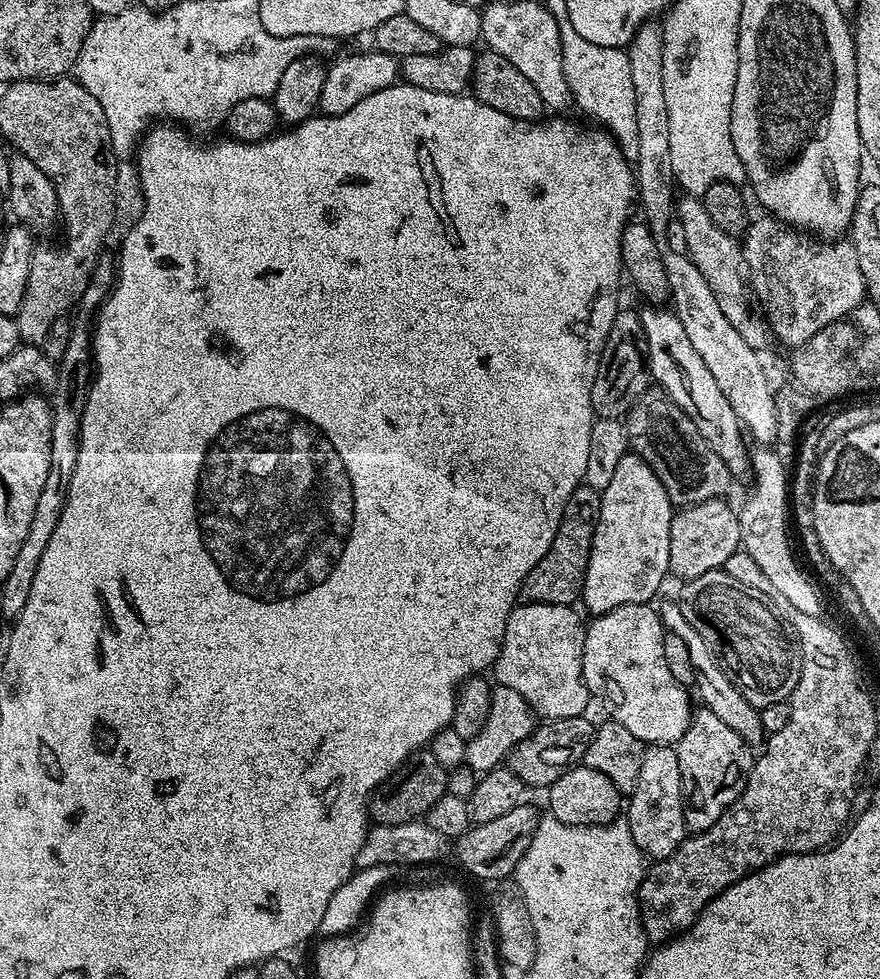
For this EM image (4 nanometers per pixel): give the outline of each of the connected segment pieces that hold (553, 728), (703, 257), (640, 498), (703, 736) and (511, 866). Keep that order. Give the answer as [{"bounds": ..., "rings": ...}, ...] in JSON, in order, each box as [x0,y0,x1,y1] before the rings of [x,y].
[{"bounds":[506,715,595,790],"rings":[[[583,715],[541,723],[514,746],[506,761],[507,767],[518,775],[525,787],[541,790],[551,787],[565,769],[583,757],[587,746],[592,742],[595,725],[588,719],[589,717]]]},{"bounds":[674,194,770,350],"rings":[[[687,194],[681,197],[681,200],[679,197],[675,201],[674,216],[680,221],[682,234],[686,234],[687,256],[702,272],[703,278],[706,278],[706,283],[710,286],[719,309],[726,314],[727,321],[734,326],[734,329],[742,334],[743,341],[752,348],[764,350],[768,340],[770,341],[770,329],[763,315],[755,316],[752,313],[754,304],[750,299],[750,285],[746,279],[741,241],[735,236],[726,234],[726,230],[718,230],[718,226],[714,226],[714,218],[706,214],[706,206],[701,197]]]},{"bounds":[580,454,674,617],"rings":[[[629,454],[618,462],[610,486],[600,492],[600,513],[594,530],[590,562],[586,566],[580,600],[593,617],[618,610],[618,606],[655,601],[664,579],[669,579],[670,522],[674,505],[662,482],[641,456]]]},{"bounds":[674,707,754,834],"rings":[[[706,707],[693,711],[686,734],[682,734],[674,747],[678,754],[678,770],[682,770],[685,829],[692,834],[707,832],[742,794],[746,773],[754,763],[753,749],[722,722],[718,714]]]},{"bounds":[455,802,541,882],"rings":[[[521,802],[514,806],[514,810],[485,824],[472,824],[462,835],[455,837],[456,860],[470,875],[480,880],[504,882],[515,873],[522,854],[526,854],[530,846],[530,838],[534,838],[534,830],[541,817],[535,806],[528,803]]]}]

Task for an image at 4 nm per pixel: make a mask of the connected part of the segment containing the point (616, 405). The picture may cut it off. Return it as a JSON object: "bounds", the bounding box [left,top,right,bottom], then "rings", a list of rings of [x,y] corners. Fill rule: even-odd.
{"bounds":[592,307,650,420],"rings":[[[621,307],[610,326],[610,334],[600,355],[600,365],[592,387],[592,411],[601,420],[620,420],[650,387],[646,353],[648,343],[642,330],[639,311]]]}

